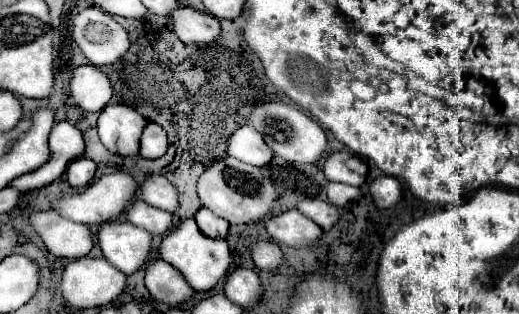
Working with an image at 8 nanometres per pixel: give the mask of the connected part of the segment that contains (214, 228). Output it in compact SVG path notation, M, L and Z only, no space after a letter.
M202 207L196 213L196 223L200 227L200 231L212 239L226 239L228 237L228 221L220 219L218 215L214 215L210 209Z

